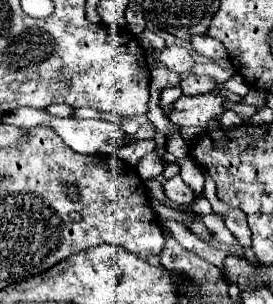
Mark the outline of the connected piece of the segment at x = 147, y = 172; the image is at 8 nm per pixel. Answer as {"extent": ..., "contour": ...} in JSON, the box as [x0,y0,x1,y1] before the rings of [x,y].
{"extent":[135,152,165,180],"contour":[[[151,152],[151,154],[143,156],[141,162],[139,162],[135,168],[137,168],[137,174],[139,174],[143,180],[151,180],[153,176],[163,174],[163,166],[165,166],[163,160],[161,160],[155,152]]]}

